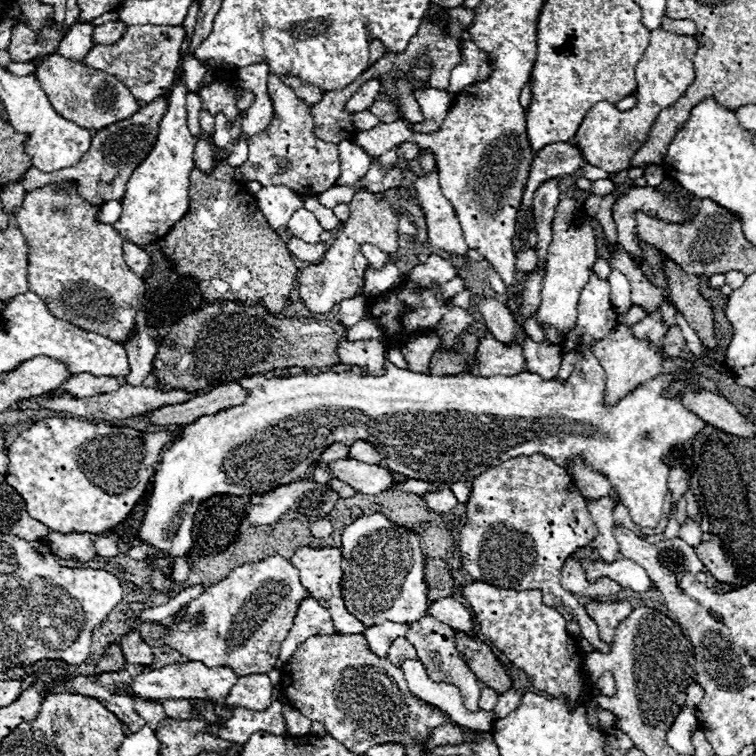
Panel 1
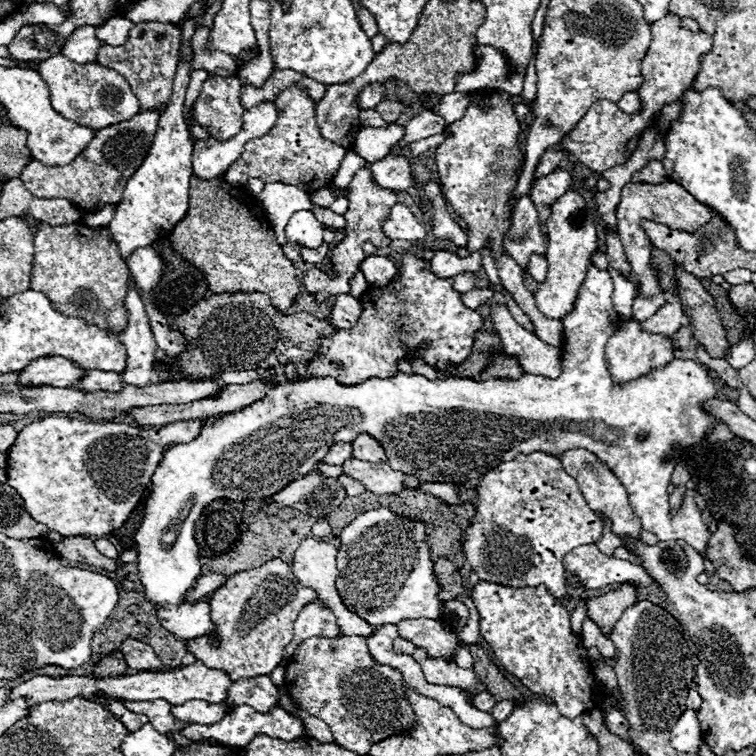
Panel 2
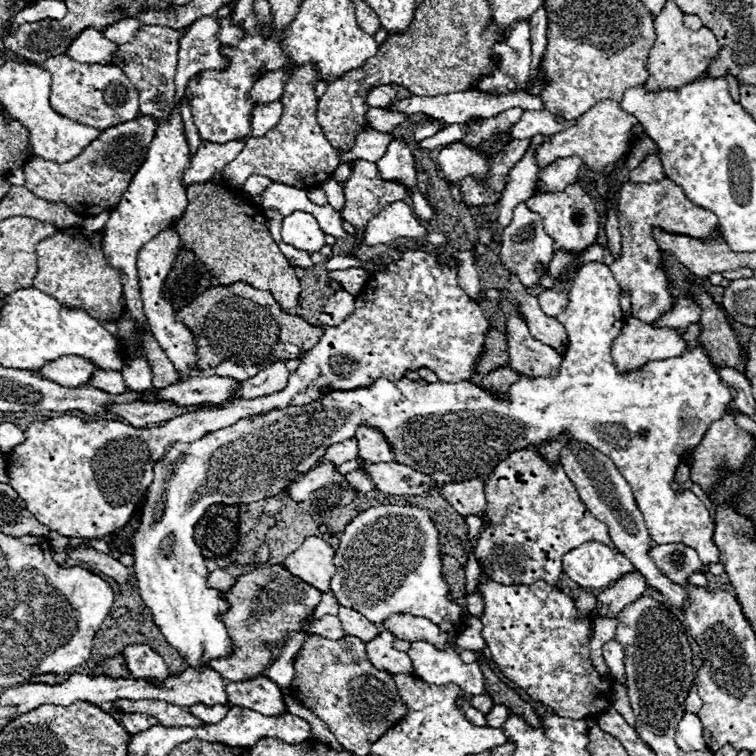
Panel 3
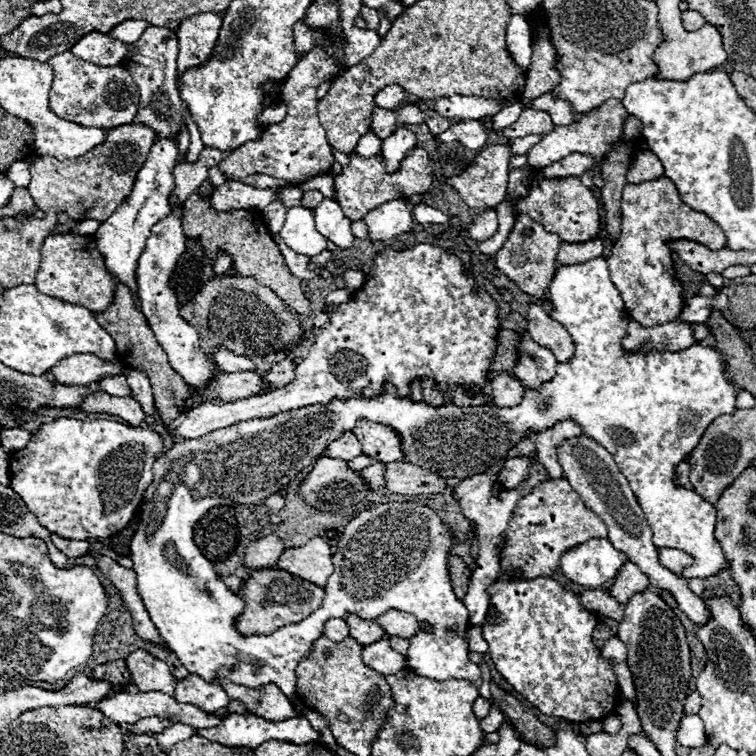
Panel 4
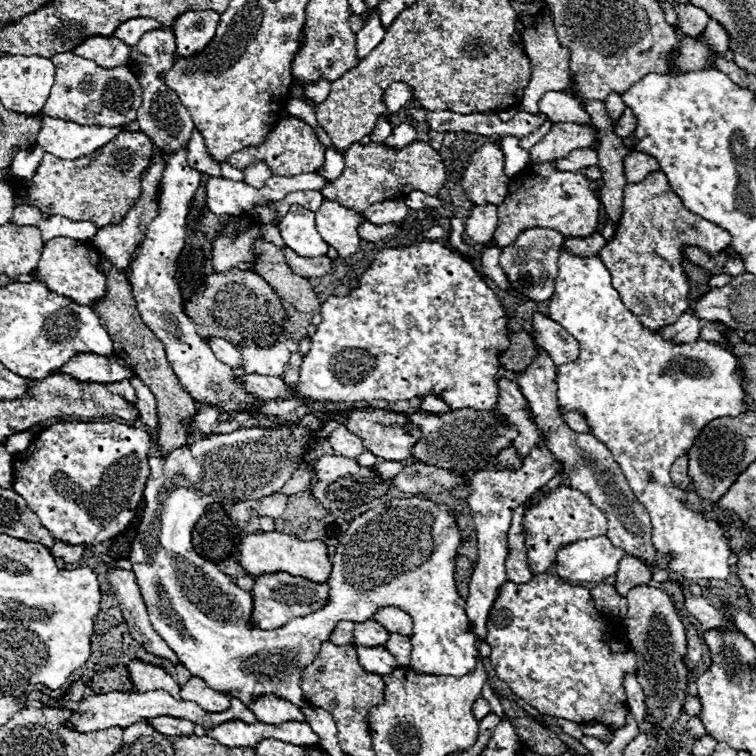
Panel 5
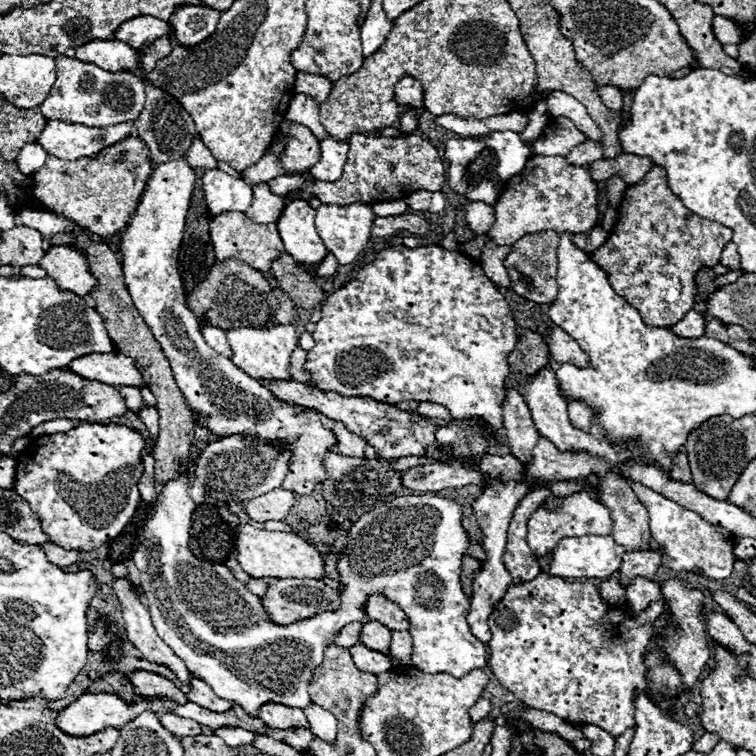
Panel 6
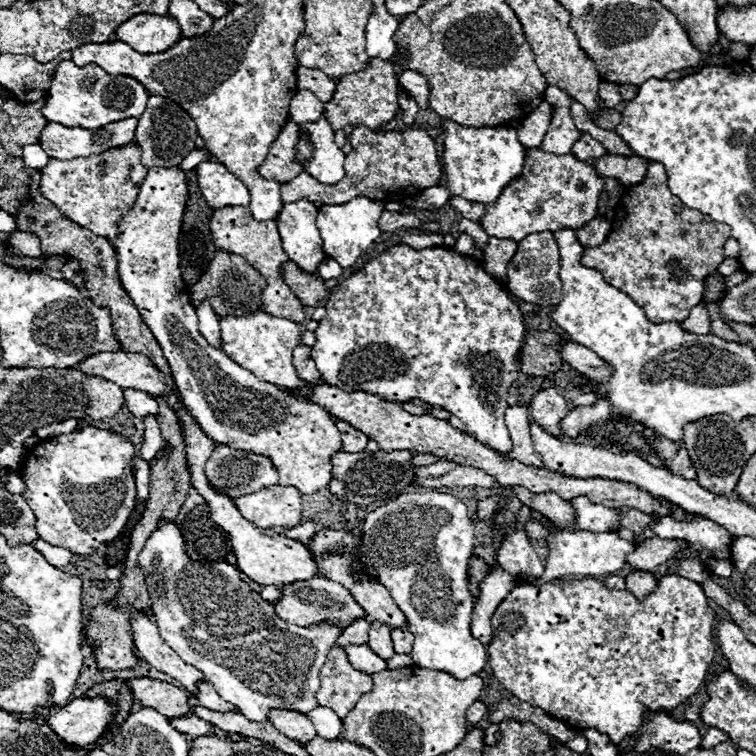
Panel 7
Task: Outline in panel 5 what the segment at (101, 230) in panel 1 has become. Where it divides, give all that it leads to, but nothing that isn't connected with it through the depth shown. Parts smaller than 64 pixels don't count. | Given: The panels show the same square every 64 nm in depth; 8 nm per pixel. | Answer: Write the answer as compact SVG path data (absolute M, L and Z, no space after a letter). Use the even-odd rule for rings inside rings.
M52 238L44 244L42 248L42 258L38 266L38 278L48 286L58 296L66 296L74 300L76 304L84 306L94 306L100 298L106 296L106 276L98 270L100 264L100 254L90 242L82 240L72 240L72 238Z

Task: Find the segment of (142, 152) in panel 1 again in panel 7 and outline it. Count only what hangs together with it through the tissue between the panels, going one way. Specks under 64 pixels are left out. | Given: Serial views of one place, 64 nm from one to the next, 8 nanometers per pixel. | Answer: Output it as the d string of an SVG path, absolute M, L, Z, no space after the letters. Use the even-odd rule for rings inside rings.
M130 142L120 148L110 148L102 154L74 160L56 160L50 158L48 164L40 170L40 194L50 200L66 218L88 228L96 236L112 240L118 234L118 222L134 206L142 182L148 174L148 168L140 162L142 148L136 142Z

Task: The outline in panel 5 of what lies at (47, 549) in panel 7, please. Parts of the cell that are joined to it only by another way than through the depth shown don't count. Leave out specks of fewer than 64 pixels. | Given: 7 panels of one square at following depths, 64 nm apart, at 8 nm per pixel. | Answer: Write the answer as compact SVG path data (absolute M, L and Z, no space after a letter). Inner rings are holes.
M56 540L50 550L52 550L52 556L60 556L66 564L74 564L74 562L78 562L82 558L86 548L82 544L66 544L66 542Z

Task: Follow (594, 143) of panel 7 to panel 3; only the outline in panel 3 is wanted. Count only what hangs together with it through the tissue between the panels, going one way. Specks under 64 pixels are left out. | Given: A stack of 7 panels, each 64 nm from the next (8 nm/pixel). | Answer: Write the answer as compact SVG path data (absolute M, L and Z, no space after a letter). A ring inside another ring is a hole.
M560 158L548 168L542 168L538 174L536 190L544 188L546 192L562 192L568 184L578 180L578 170L582 168L582 160L574 158Z

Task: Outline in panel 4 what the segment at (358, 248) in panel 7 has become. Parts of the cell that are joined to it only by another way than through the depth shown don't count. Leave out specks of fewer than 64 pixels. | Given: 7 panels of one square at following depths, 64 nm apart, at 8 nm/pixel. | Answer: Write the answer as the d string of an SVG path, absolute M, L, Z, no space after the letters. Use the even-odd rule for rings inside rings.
M324 198L320 206L312 208L312 214L316 218L316 224L322 236L330 238L340 248L352 246L352 240L354 240L354 234L350 230L352 222L342 214L342 208L336 202Z

